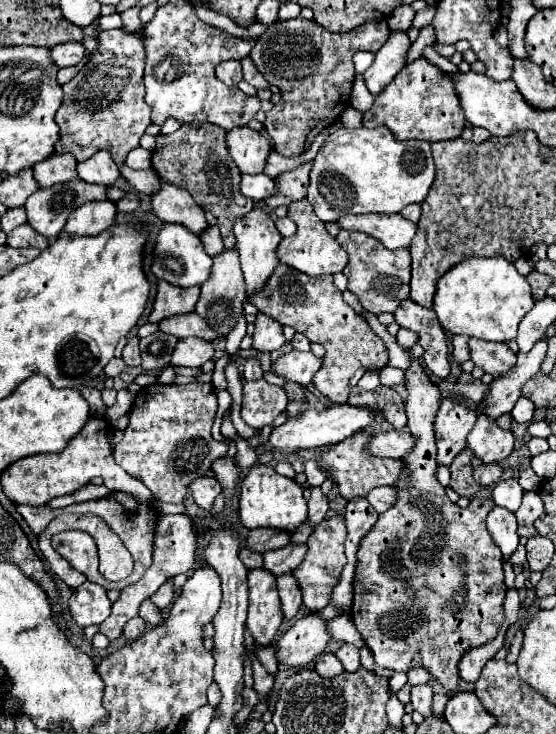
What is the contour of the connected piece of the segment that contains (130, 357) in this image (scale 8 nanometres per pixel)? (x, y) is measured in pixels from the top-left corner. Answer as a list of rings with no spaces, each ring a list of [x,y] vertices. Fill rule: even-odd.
[[[129,338],[129,342],[123,348],[123,360],[127,366],[139,366],[141,354],[139,354],[139,338]]]

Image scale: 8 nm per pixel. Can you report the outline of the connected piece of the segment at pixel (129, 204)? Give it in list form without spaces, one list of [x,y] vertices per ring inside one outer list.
[[[127,194],[125,198],[121,198],[121,200],[117,202],[117,210],[119,210],[119,212],[133,212],[133,210],[137,210],[139,206],[141,206],[139,194]]]

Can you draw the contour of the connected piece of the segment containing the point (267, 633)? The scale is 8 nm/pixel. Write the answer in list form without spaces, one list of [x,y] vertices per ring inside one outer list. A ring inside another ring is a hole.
[[[265,568],[249,570],[249,616],[247,628],[255,642],[269,646],[283,622],[275,576]]]

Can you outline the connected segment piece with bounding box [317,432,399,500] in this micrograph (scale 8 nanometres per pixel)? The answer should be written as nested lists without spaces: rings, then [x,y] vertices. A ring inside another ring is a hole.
[[[367,432],[349,436],[341,444],[323,452],[321,458],[317,460],[319,466],[339,484],[339,492],[347,500],[353,500],[357,496],[367,496],[377,486],[393,486],[395,478],[399,476],[399,460],[369,456],[369,452],[365,450],[365,442],[369,440],[369,436],[371,434],[367,434]]]

